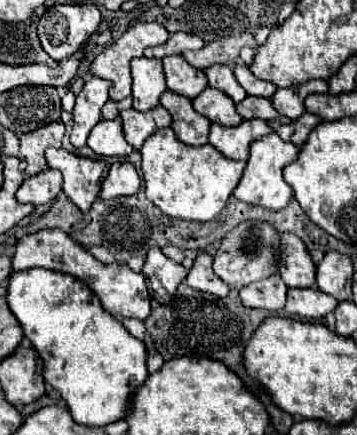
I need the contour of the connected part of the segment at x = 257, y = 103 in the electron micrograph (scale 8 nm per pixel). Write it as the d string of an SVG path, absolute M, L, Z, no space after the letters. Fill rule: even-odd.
M246 97L242 103L236 103L236 111L242 119L254 119L260 117L264 121L280 121L280 123L288 123L290 119L282 117L270 103L270 99L264 97Z

